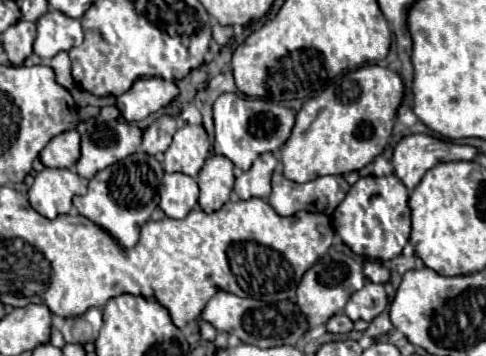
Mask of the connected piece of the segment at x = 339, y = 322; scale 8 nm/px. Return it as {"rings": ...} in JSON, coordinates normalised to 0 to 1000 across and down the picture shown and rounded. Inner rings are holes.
{"rings":[[[693,879],[689,890],[681,890],[681,902],[673,902],[669,919],[681,935],[718,935],[726,930],[726,902],[710,879]]]}

